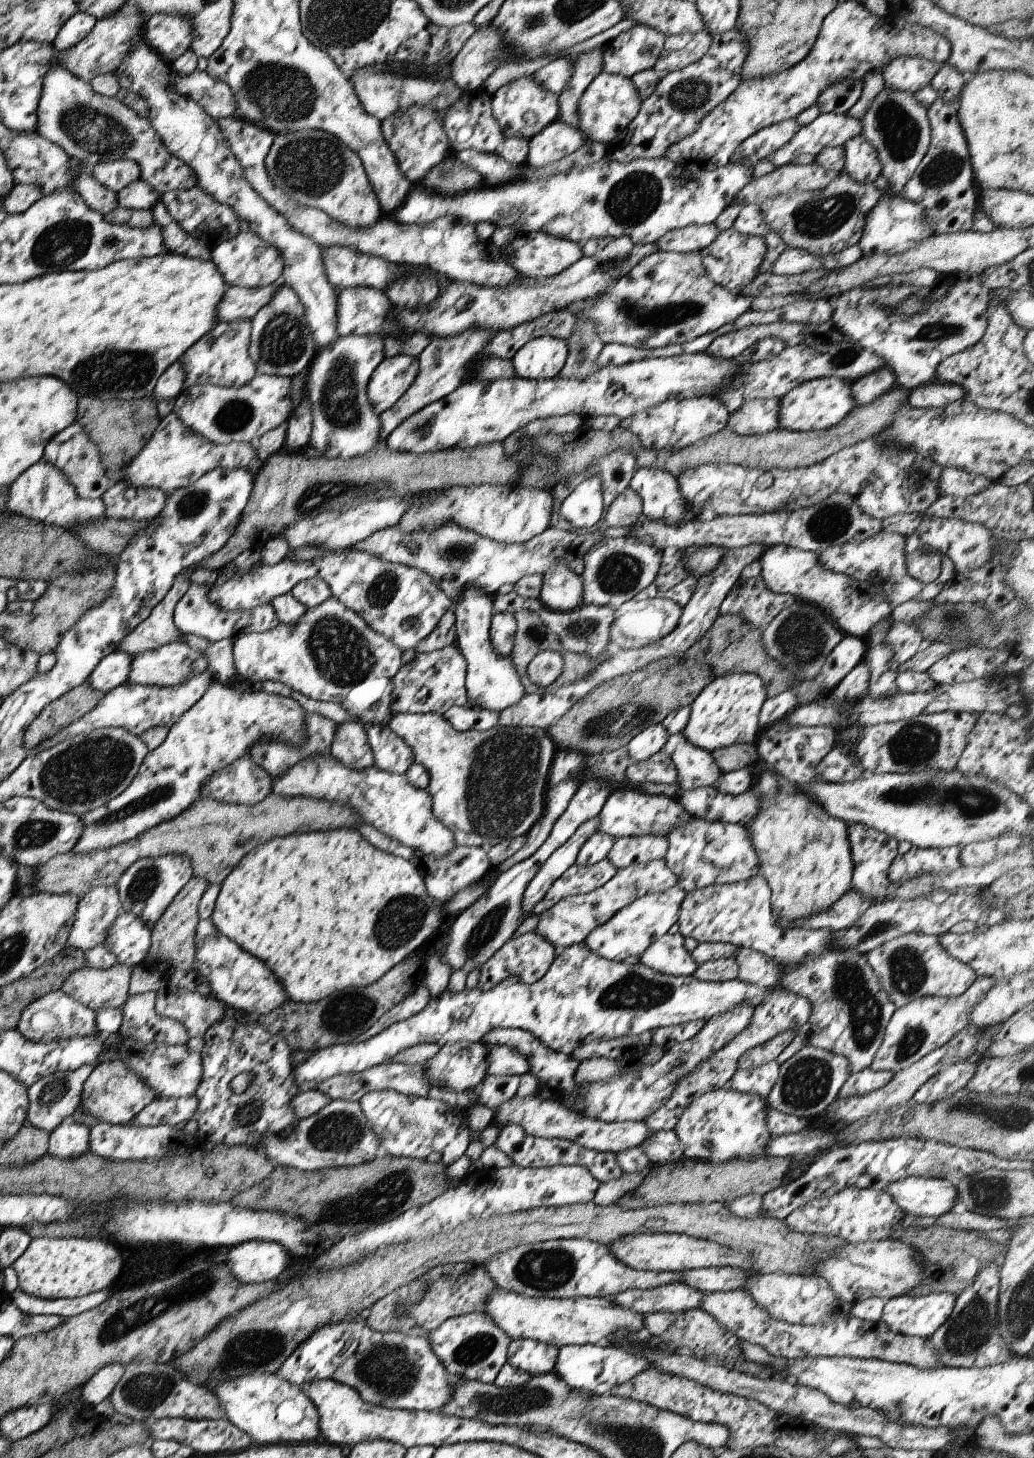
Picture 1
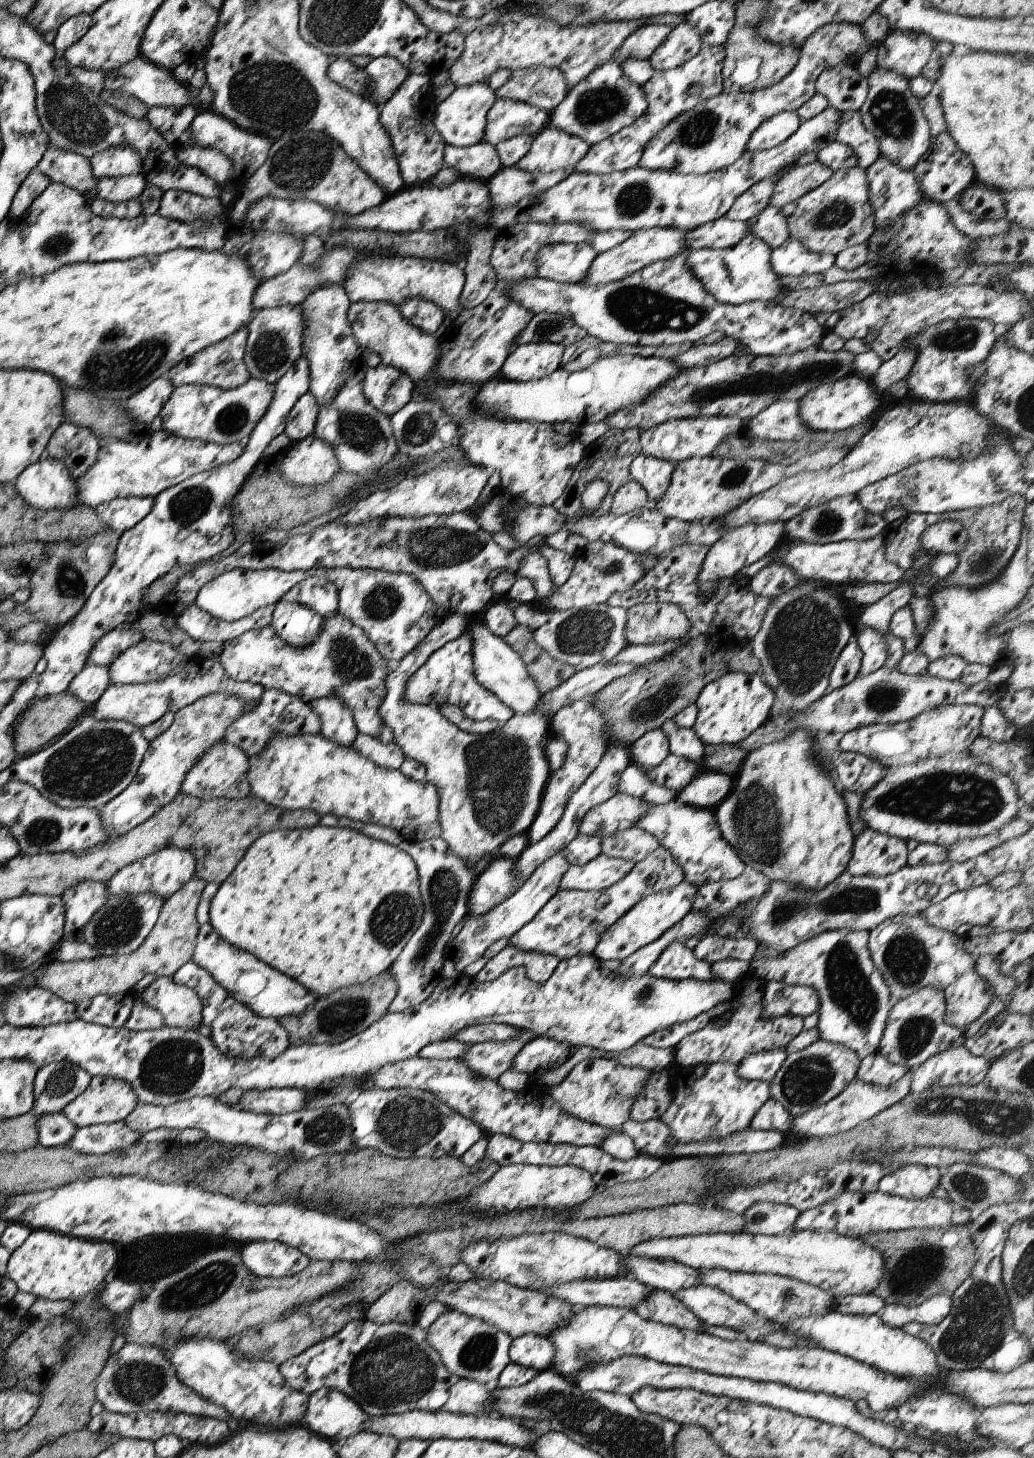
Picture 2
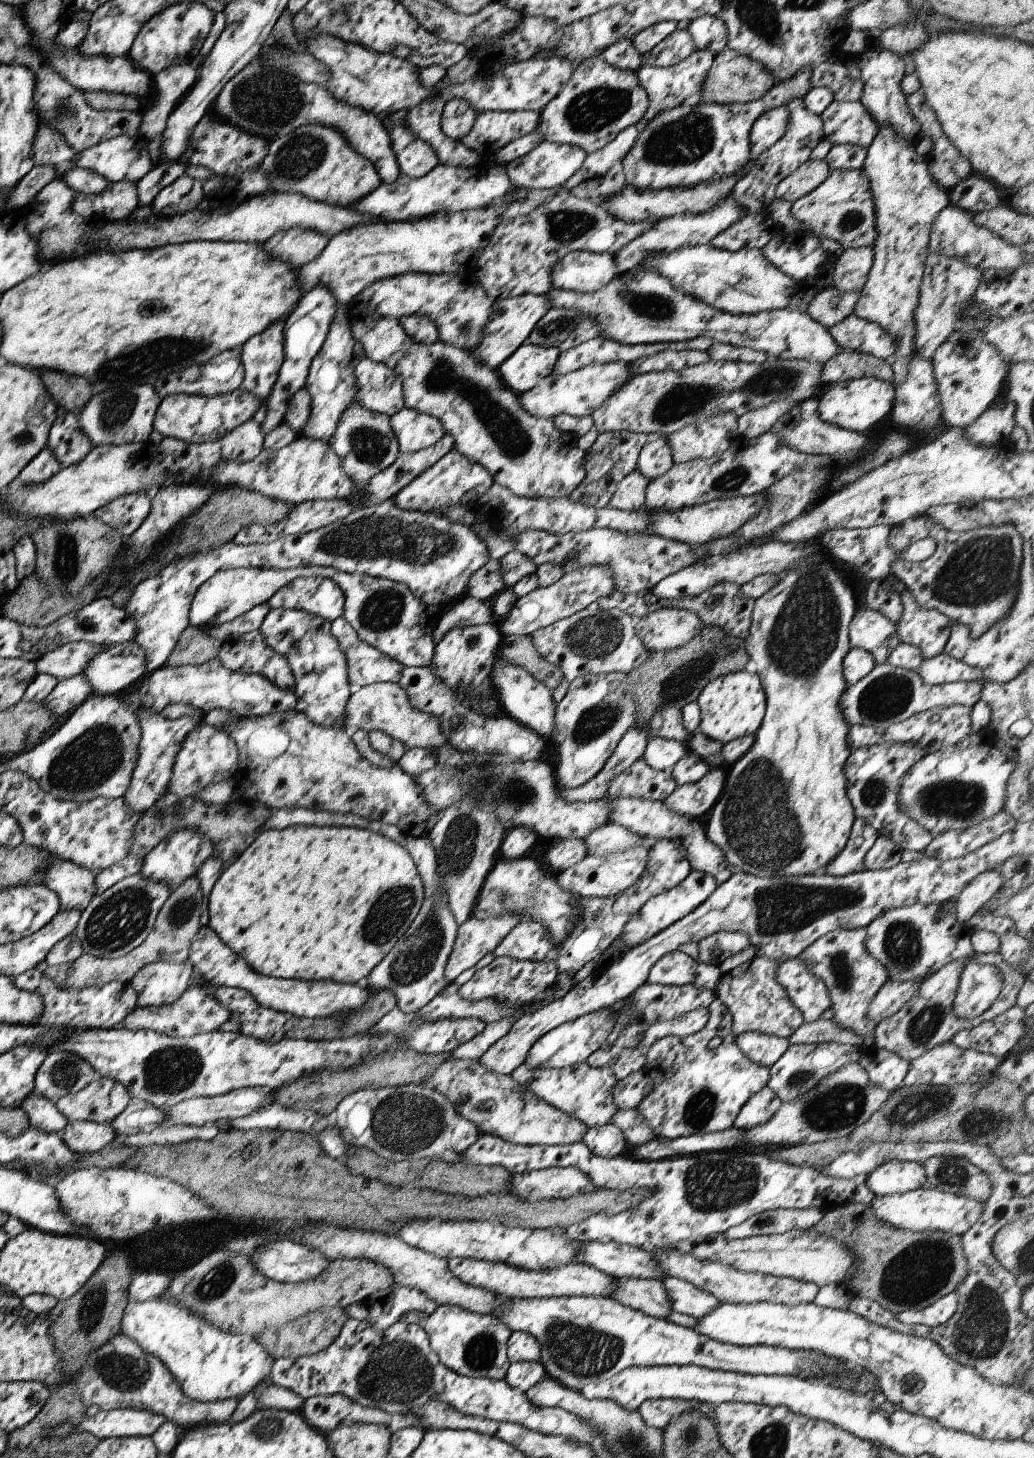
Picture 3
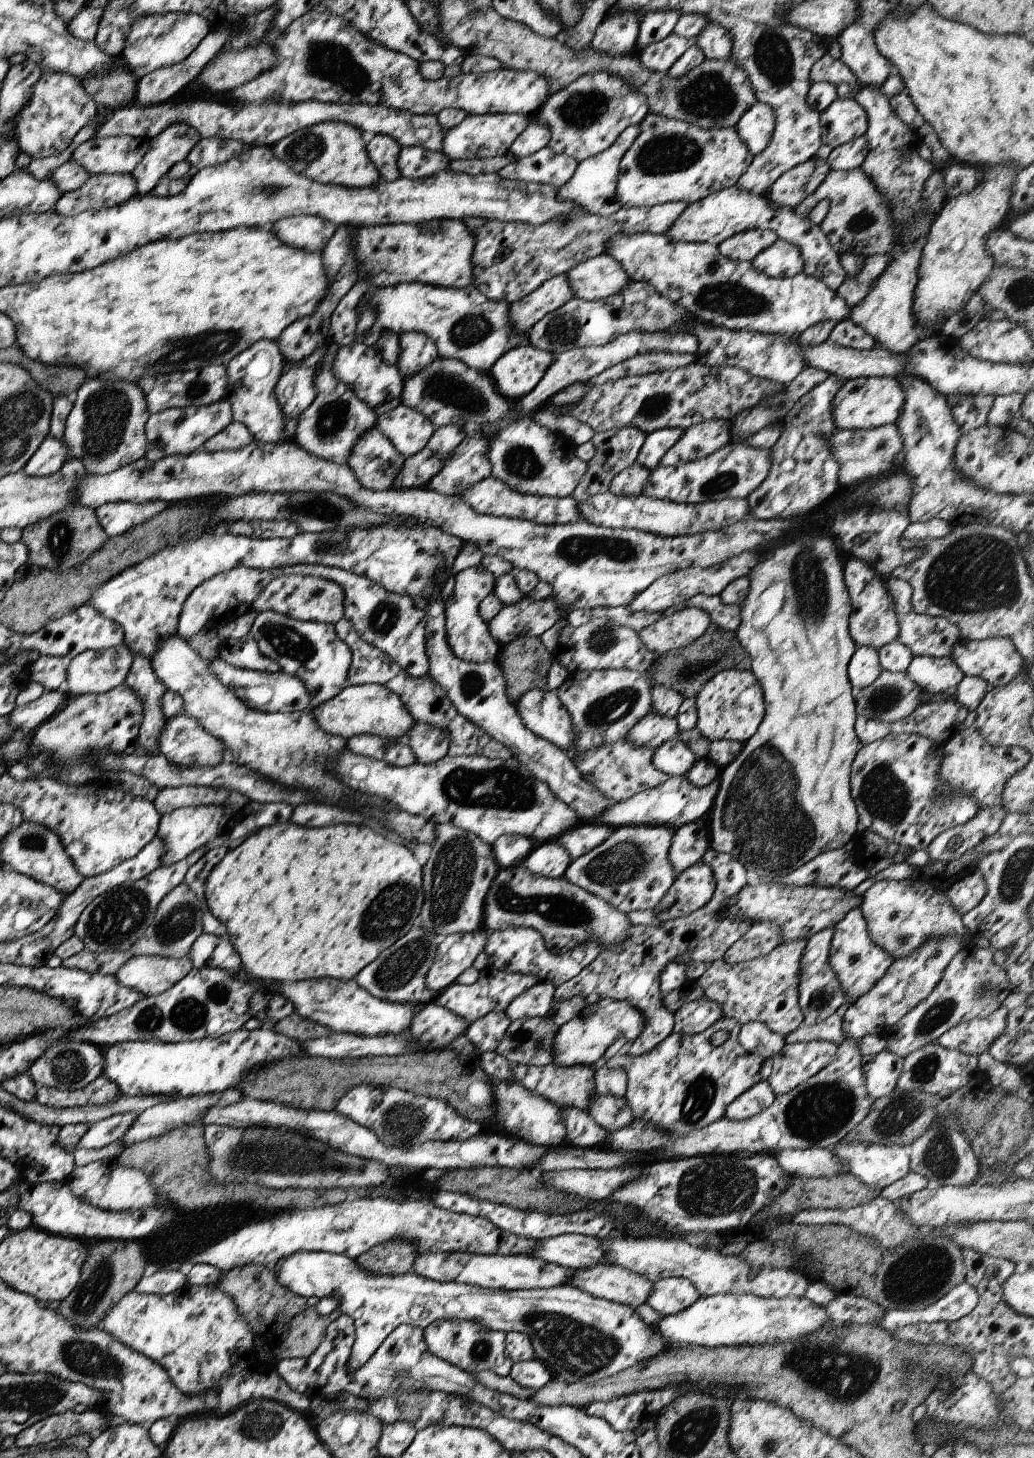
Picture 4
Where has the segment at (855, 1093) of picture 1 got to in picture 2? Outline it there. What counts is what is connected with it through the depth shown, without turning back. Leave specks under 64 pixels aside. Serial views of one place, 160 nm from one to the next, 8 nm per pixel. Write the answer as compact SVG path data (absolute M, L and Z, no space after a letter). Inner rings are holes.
M877 1052L869 1054L860 1060L856 1078L868 1084L877 1084L878 1086L888 1086L897 1080L900 1080L908 1069L901 1064L889 1062L885 1056Z

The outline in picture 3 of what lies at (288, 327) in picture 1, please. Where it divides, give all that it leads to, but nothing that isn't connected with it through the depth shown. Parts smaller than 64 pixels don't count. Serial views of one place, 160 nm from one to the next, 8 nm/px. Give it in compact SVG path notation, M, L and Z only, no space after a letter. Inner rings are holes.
M283 320L271 322L263 332L240 346L239 365L243 369L243 382L238 388L253 394L261 402L257 418L265 414L267 396L283 362L283 326Z

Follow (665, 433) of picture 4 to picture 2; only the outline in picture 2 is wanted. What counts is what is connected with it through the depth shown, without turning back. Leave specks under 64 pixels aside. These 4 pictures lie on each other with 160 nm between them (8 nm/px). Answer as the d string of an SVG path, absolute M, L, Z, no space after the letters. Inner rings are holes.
M639 454L628 468L629 477L641 484L650 504L665 492L665 488L669 485L669 478L673 473L674 465L671 462L667 462L667 460L661 460L661 458Z

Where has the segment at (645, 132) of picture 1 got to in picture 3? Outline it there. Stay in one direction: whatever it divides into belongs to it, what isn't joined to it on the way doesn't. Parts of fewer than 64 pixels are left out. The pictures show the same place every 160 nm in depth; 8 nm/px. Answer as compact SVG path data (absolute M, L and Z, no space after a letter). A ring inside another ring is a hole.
M695 49L687 58L673 66L657 68L641 65L635 74L648 98L648 107L642 118L642 126L645 126L657 113L675 108L697 96L714 57L714 54L711 54L708 50Z

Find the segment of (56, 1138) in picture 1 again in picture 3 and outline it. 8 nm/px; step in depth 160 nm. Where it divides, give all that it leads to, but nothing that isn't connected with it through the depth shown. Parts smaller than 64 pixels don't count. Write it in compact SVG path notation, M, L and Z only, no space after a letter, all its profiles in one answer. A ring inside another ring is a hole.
M32 1092L27 1094L27 1098L23 1098L19 1108L27 1115L31 1128L45 1132L45 1134L61 1132L68 1122L65 1116L55 1108L53 1100L35 1096Z

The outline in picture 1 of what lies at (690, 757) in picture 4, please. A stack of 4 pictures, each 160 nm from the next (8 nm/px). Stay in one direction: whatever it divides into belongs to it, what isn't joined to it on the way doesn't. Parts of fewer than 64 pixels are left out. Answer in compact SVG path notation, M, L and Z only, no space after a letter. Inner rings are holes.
M661 723L647 726L633 735L633 738L623 746L630 762L641 762L655 754L667 740L668 734Z

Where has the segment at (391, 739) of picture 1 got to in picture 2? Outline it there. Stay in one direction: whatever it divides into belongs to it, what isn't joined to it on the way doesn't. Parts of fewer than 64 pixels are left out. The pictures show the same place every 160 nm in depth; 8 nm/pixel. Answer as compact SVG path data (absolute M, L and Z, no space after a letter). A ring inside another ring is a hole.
M358 733L355 740L351 742L351 747L361 756L365 756L373 765L388 769L398 770L404 760L399 746L394 742L385 744L379 742L377 738Z

